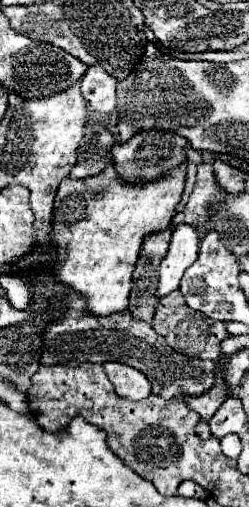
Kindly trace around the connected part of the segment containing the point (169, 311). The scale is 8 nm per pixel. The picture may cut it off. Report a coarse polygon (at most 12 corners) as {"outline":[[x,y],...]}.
{"outline":[[181,291],[157,305],[153,331],[169,347],[217,361],[225,323],[189,309]]}

